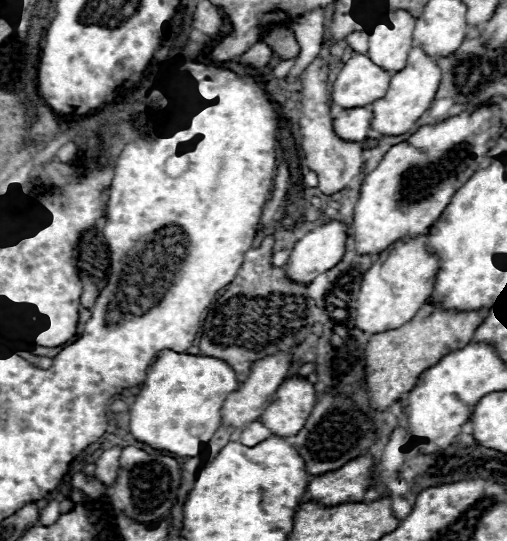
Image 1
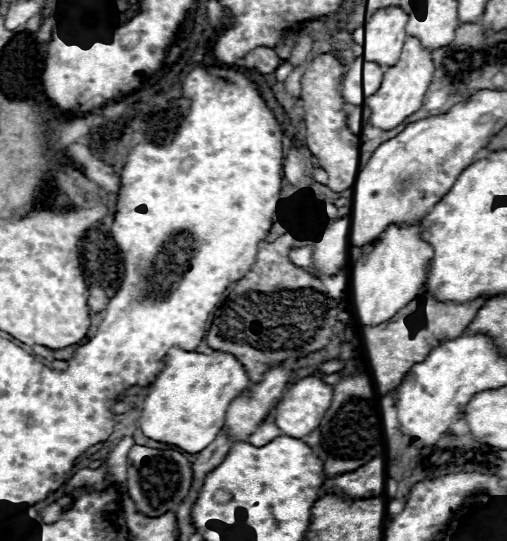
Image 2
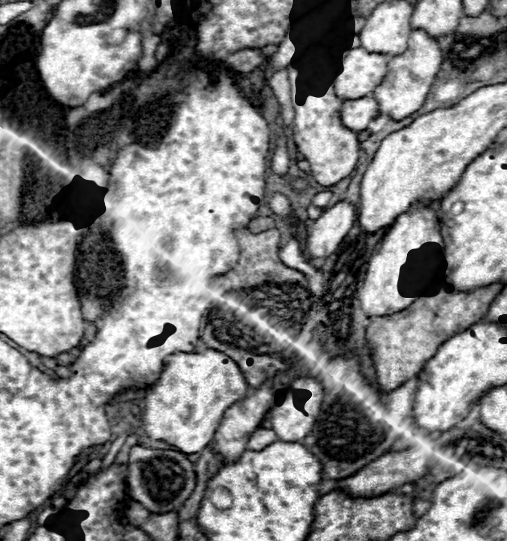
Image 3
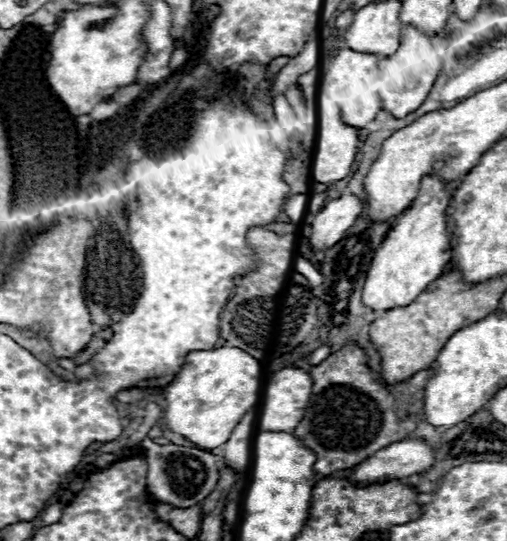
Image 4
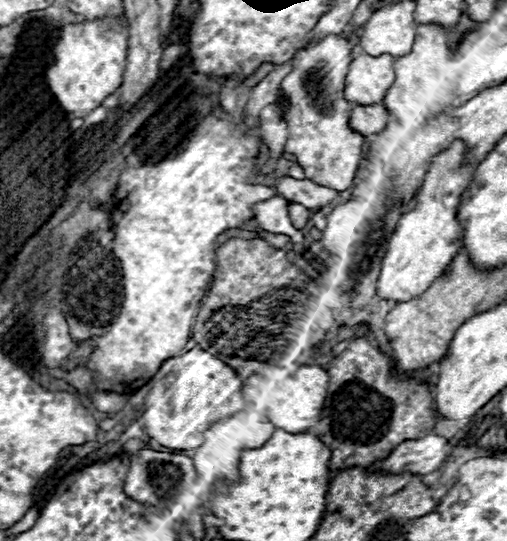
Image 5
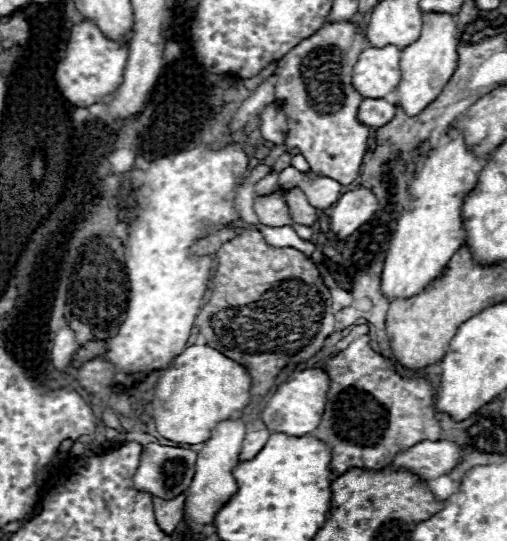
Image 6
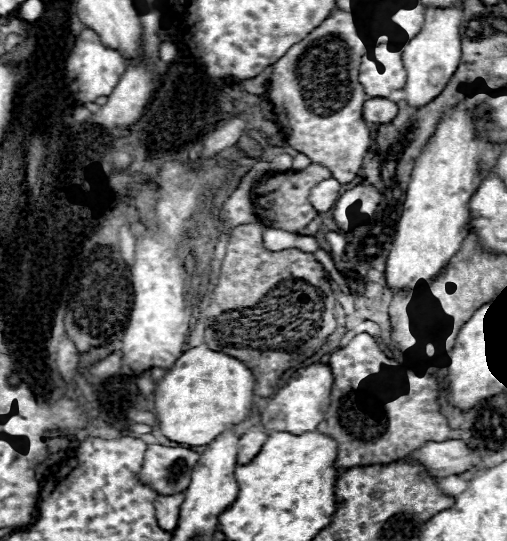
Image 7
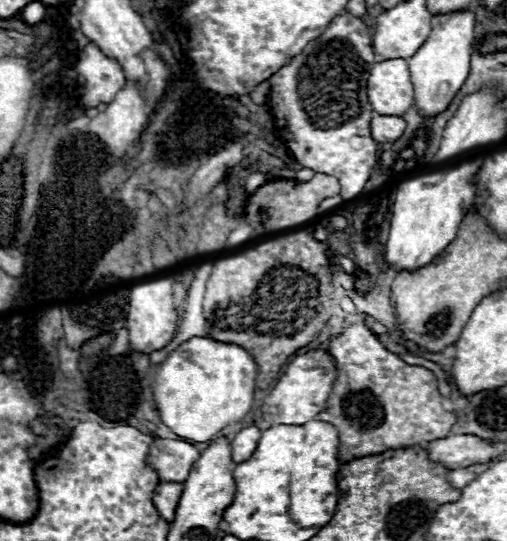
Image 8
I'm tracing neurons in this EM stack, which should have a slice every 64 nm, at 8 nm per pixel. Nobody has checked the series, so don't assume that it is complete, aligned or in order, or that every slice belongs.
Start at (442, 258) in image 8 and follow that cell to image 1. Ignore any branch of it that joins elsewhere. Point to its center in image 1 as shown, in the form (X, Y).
(396, 358)

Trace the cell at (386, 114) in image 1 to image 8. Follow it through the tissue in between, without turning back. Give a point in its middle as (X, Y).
(439, 69)

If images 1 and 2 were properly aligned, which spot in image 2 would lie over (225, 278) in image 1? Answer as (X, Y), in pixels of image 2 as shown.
(236, 278)

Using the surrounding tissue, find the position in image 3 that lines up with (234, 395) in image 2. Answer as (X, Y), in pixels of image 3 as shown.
(231, 399)

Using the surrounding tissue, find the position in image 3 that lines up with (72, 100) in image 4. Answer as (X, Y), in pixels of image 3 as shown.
(66, 93)

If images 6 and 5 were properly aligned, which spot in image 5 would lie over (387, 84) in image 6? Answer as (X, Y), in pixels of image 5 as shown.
(383, 90)

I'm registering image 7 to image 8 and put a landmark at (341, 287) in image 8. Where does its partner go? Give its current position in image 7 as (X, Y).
(344, 298)

